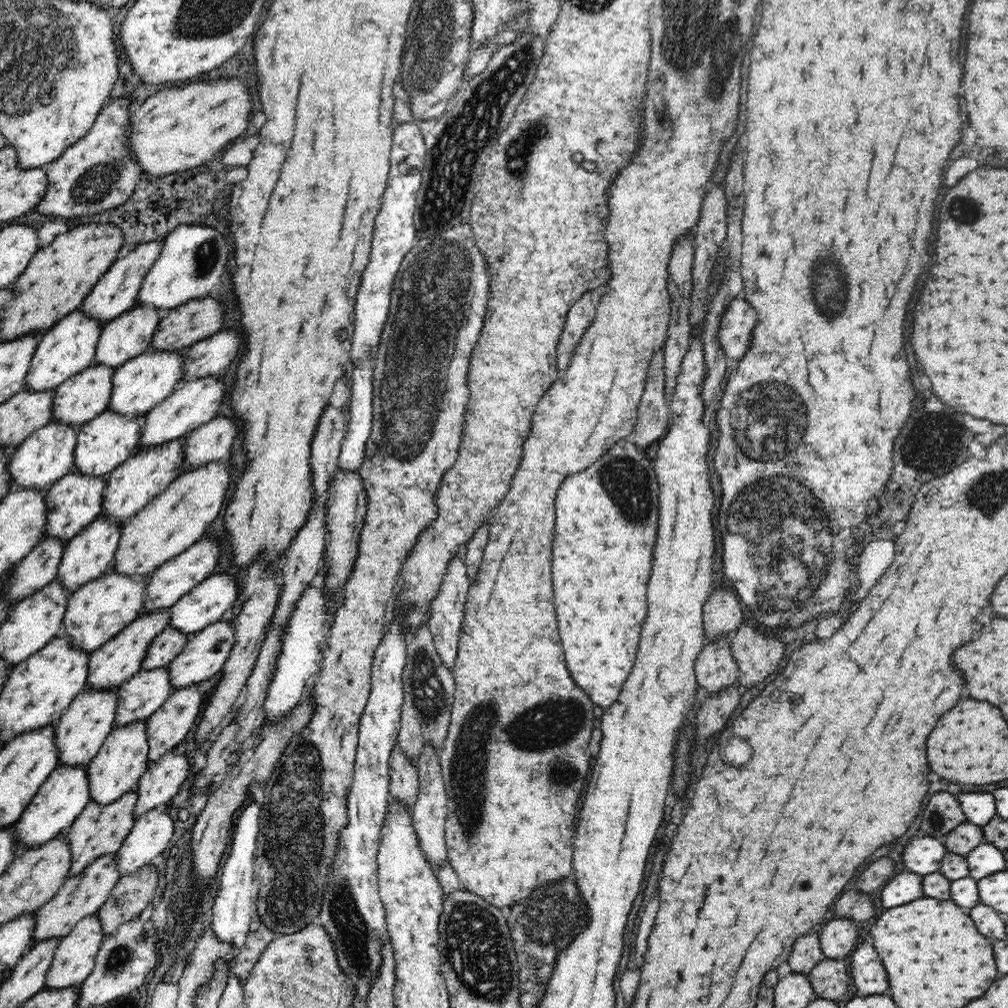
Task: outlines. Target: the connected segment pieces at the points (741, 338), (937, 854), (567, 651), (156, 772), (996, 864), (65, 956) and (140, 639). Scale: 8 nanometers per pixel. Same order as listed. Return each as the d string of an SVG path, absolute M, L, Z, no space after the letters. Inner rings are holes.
M734 297L728 303L719 326L719 343L728 358L742 360L757 322L757 312L745 297Z
M921 833L906 846L903 852L903 861L906 870L916 872L924 877L939 872L947 853L943 839L936 839Z
M627 439L618 440L608 454L605 454L592 464L588 470L580 472L580 474L572 474L568 476L558 488L555 501L555 532L554 542L552 544L552 584L554 594L556 594L555 608L557 614L557 627L560 628L560 638L562 638L562 648L564 648L564 656L566 656L565 665L574 682L586 692L586 696L594 702L594 706L602 708L610 708L620 692L622 692L623 684L634 668L636 654L638 652L638 644L640 643L642 624L647 616L647 586L648 580L652 574L652 562L654 558L654 546L656 546L656 538L658 538L658 514L660 514L660 492L658 479L656 479L656 469L654 462L646 459L645 453L638 449L637 446Z
M176 747L150 762L137 784L138 802L134 815L140 816L151 808L167 805L178 794L189 774L190 759L186 753L178 754Z
M982 843L979 848L972 850L966 856L970 868L970 876L977 881L1007 870L1006 857L1004 851L999 850L990 843Z
M94 912L94 914L90 914L90 916L86 916L86 918L80 920L74 926L72 932L63 936L62 942L56 948L56 954L54 954L54 960L52 960L52 966L50 966L50 972L48 972L48 977L45 981L46 988L81 986L84 980L87 980L88 976L92 974L92 970L94 970L96 956L98 956L98 951L100 950L100 946L102 946L102 940L105 937L99 912Z
M168 607L160 610L152 610L151 613L143 611L116 636L104 644L101 648L93 650L90 654L90 674L88 674L88 687L114 687L122 685L137 672L142 670L142 662L146 658L146 652L155 642L156 636L162 634L170 625L172 611Z

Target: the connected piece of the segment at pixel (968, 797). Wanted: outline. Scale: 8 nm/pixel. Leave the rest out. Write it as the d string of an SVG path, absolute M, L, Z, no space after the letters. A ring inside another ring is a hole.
M962 792L958 795L958 801L972 824L984 827L998 815L996 797L992 792Z

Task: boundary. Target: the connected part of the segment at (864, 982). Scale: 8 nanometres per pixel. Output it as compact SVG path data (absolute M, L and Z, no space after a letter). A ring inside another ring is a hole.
M858 944L851 957L852 976L858 996L886 994L888 974L878 952L870 944Z

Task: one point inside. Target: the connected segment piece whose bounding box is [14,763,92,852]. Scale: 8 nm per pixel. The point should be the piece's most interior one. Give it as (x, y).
(66, 792)

